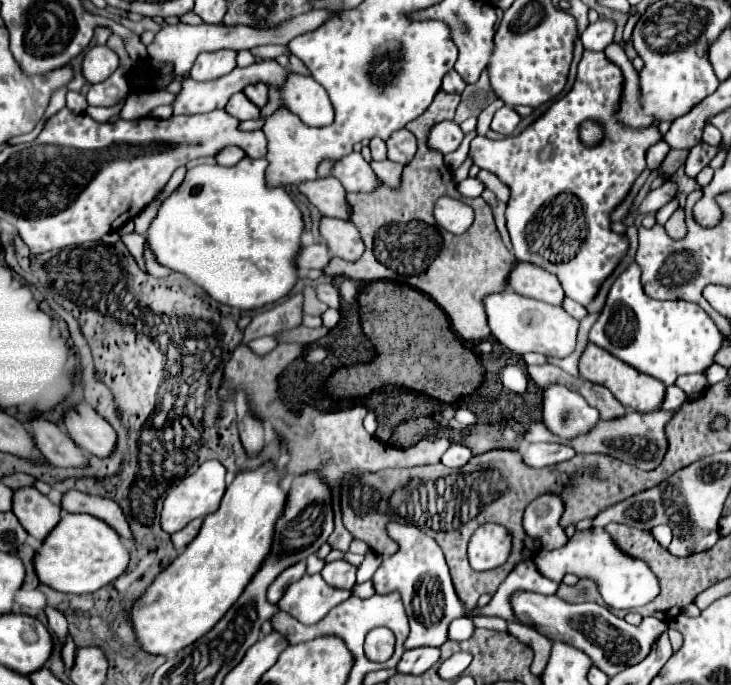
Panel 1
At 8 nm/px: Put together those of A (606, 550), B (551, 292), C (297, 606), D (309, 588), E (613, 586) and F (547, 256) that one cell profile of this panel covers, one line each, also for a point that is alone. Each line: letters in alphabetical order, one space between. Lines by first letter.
A E
B
C D
F

